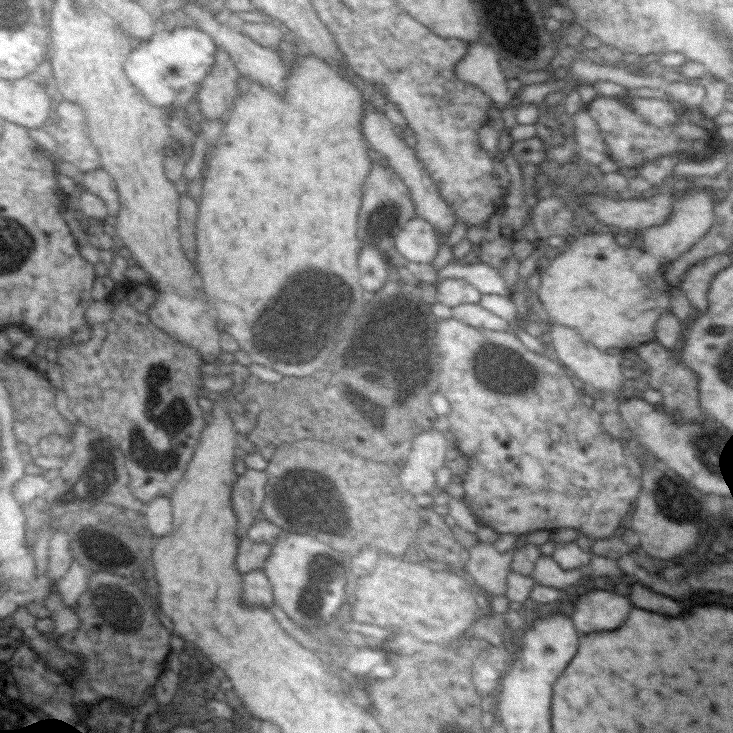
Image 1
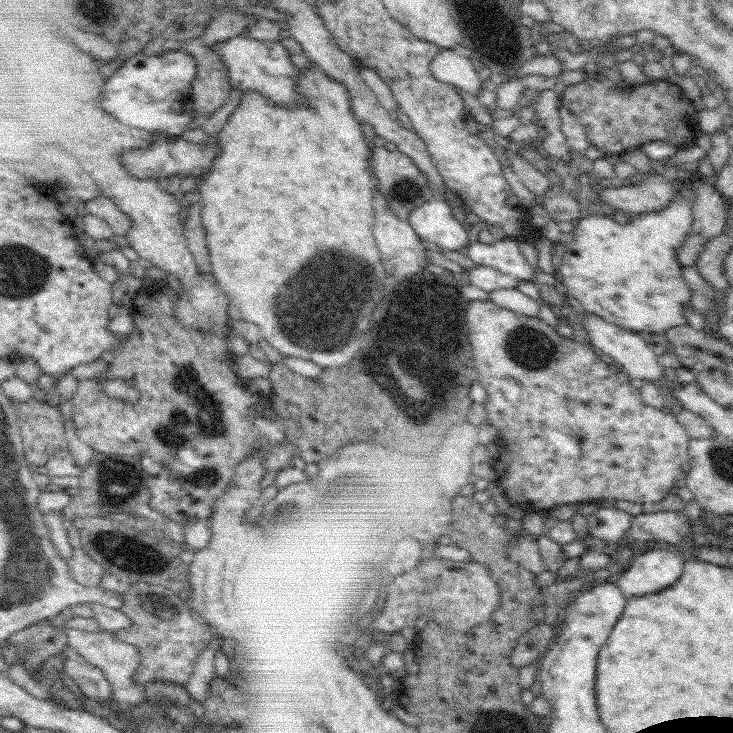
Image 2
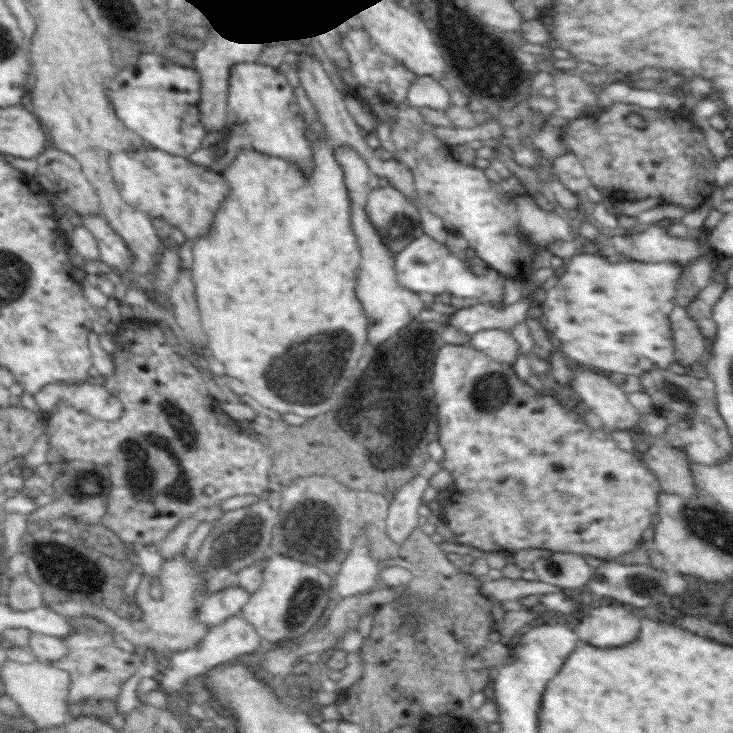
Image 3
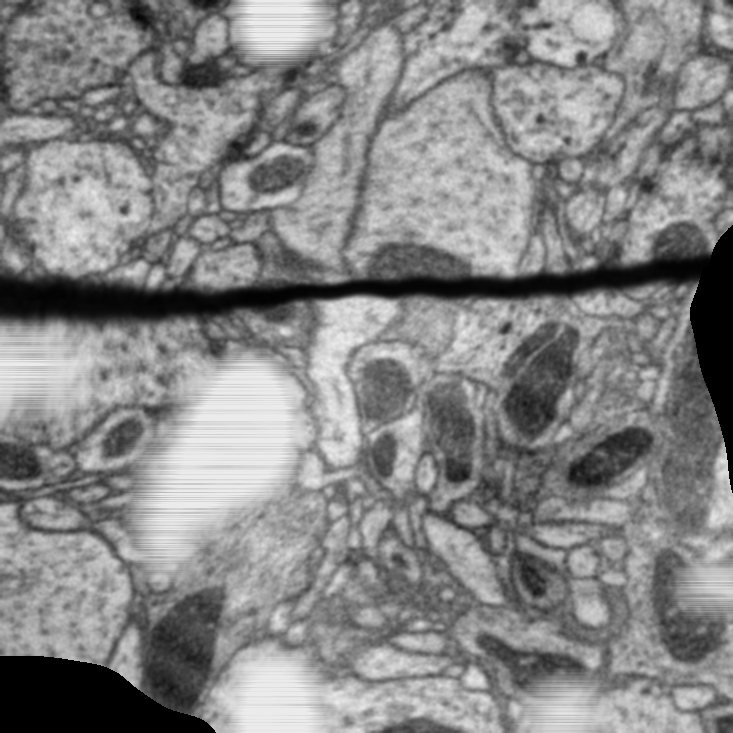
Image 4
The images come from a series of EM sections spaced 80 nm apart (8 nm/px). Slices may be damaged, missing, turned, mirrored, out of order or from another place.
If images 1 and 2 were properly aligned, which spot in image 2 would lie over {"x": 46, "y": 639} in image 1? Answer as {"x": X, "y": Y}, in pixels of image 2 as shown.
{"x": 94, "y": 637}

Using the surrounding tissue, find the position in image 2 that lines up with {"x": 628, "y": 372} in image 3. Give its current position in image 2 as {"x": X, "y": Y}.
{"x": 648, "y": 330}

